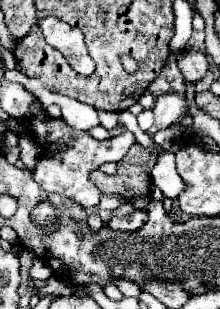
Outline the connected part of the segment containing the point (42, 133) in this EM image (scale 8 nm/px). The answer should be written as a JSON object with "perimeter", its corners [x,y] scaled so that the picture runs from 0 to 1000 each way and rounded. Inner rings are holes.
{"perimeter":[[[173,320],[136,340],[136,366],[145,372],[118,385],[118,411],[136,437],[200,476],[200,502],[145,547],[145,579],[182,599],[200,625],[300,631],[364,657],[382,676],[418,683],[445,663],[464,625],[409,586],[409,553],[455,547],[455,534],[482,521],[545,521],[573,502],[573,489],[618,463],[609,437],[591,424],[564,424],[509,450],[445,456],[400,424],[345,424],[282,385],[236,385]]]}

